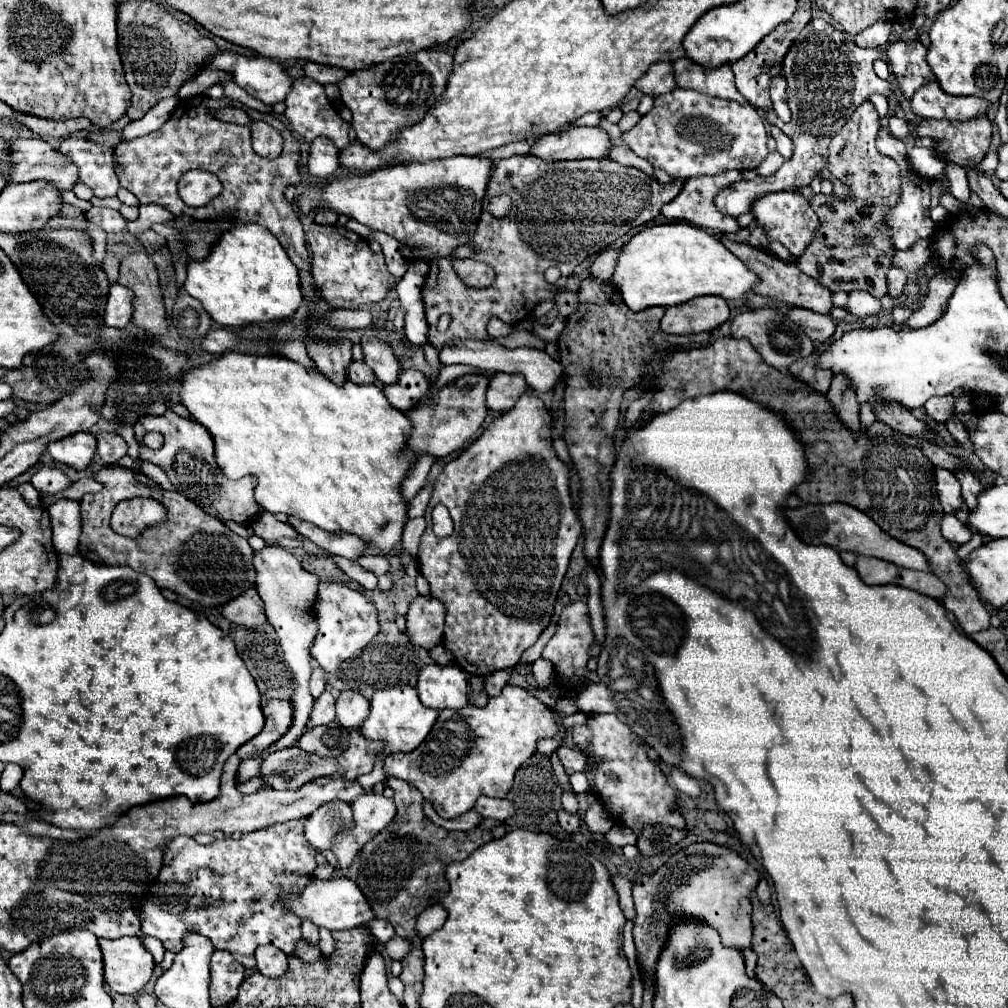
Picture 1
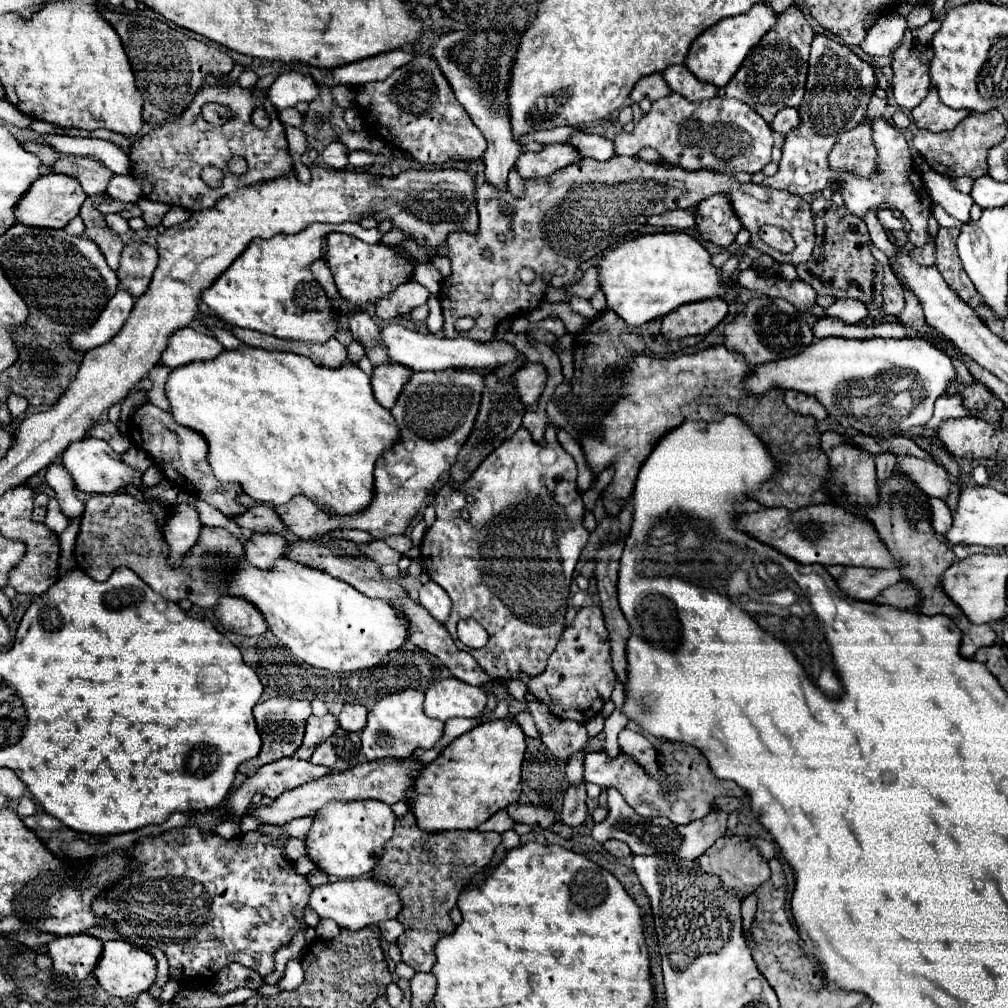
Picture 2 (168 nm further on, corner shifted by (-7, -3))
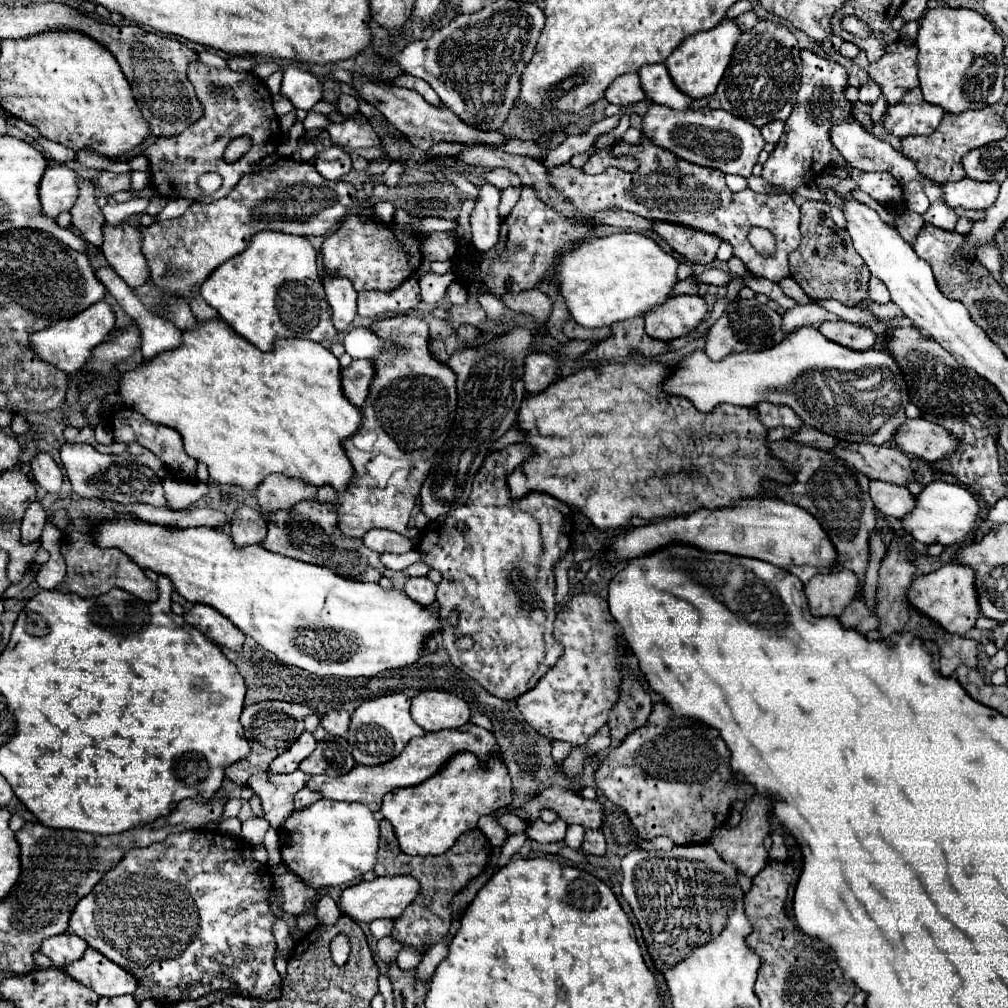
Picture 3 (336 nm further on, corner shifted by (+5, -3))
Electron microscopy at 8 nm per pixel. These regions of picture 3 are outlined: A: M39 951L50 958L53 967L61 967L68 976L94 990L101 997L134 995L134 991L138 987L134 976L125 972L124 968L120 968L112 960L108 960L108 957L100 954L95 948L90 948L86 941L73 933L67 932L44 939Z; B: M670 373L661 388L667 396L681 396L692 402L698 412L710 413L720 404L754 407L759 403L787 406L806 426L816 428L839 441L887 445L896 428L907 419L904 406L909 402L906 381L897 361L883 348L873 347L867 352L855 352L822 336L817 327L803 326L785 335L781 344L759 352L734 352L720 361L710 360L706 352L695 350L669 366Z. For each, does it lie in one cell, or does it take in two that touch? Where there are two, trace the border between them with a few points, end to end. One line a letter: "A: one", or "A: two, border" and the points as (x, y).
A: two, border (89, 947), (80, 957), (62, 968)
B: one

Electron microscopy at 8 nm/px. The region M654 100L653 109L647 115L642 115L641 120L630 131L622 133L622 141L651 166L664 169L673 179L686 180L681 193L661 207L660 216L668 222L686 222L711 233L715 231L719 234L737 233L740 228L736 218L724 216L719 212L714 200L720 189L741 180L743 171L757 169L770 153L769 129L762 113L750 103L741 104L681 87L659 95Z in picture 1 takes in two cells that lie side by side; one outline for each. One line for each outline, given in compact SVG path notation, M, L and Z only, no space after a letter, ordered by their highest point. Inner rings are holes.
M676 87L654 99L653 109L626 133L622 141L632 152L664 169L673 179L689 180L700 175L717 175L728 170L757 169L768 150L769 129L761 112L750 103L711 97Z
M735 169L724 171L724 173L718 173L717 175L691 177L686 180L681 193L676 195L673 201L661 207L660 216L663 216L668 222L686 222L711 233L715 231L719 232L719 234L737 233L740 228L736 218L724 216L719 212L715 207L714 200L720 189L724 189L724 187L728 187L728 185L742 178L742 172Z

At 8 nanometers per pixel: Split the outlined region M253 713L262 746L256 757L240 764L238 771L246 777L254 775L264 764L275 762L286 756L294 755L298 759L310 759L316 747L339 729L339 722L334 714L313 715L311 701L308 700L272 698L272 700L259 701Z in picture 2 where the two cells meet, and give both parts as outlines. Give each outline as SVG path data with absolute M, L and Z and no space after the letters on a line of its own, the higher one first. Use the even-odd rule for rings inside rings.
M272 698L272 700L259 701L253 709L253 713L262 739L262 746L256 757L240 764L238 771L246 777L254 775L258 768L261 768L264 764L275 762L275 760L296 753L296 750L302 745L307 718L313 715L313 709L311 701L308 700Z
M334 714L325 716L310 715L307 718L302 745L296 750L294 756L298 759L308 760L314 753L316 747L339 729L339 722Z

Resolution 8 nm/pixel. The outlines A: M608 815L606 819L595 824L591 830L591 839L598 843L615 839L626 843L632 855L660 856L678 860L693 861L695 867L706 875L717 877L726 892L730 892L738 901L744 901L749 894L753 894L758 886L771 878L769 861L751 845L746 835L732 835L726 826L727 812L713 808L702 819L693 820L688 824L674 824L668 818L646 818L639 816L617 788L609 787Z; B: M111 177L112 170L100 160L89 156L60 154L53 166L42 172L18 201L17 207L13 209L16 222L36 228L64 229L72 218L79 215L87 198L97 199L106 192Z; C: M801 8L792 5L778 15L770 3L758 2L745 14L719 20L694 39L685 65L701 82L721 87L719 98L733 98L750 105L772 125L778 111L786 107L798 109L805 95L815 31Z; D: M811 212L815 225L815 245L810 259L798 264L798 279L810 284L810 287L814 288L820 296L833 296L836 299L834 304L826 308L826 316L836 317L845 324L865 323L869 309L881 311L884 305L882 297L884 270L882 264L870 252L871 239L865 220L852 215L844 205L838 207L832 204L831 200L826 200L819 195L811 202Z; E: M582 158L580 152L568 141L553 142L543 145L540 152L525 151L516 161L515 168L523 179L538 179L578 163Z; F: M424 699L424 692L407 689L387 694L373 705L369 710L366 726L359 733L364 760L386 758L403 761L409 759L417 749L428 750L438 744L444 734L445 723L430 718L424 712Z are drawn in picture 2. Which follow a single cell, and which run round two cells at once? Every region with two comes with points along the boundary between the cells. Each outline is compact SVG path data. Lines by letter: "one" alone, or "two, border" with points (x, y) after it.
A: two, border (728, 833), (718, 837), (692, 860)
B: two, border (47, 171), (71, 175), (81, 185), (83, 192), (88, 197)
C: two, border (779, 15), (777, 22), (745, 56), (733, 75), (721, 87)
D: two, border (836, 299), (846, 297), (861, 299), (869, 308)
E: one
F: one

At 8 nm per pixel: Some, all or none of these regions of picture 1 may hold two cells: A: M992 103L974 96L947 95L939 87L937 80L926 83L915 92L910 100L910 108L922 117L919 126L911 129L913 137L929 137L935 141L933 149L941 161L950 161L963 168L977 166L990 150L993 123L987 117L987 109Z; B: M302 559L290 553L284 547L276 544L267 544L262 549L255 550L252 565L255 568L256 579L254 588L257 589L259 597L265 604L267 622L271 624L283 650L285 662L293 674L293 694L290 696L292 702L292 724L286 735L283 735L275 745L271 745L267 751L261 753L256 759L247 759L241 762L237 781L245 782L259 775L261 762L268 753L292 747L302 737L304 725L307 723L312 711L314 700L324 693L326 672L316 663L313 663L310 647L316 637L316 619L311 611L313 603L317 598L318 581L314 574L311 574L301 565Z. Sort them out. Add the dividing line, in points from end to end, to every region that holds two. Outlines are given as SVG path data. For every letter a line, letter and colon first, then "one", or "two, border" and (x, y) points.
A: two, border (985, 114), (972, 116), (966, 120), (922, 119)
B: two, border (313, 663), (308, 690), (314, 699)

